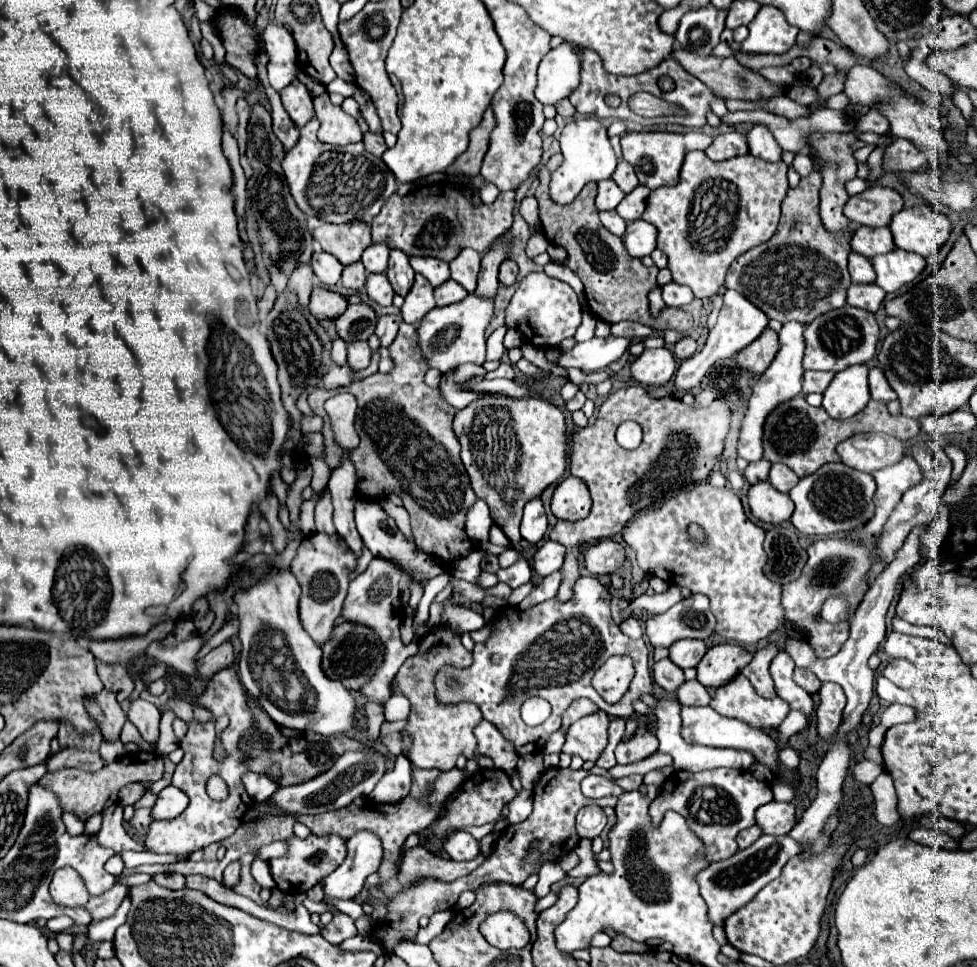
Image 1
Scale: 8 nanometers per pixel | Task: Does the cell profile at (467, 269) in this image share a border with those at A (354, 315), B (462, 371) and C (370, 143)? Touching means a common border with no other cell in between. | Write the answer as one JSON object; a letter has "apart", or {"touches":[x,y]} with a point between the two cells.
{"A":"apart","B":"apart","C":"apart"}

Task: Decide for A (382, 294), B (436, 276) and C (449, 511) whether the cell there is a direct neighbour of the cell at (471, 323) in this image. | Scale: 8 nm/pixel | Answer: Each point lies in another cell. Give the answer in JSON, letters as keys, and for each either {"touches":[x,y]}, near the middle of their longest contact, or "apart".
{"A":"apart","B":"apart","C":{"touches":[420,349]}}

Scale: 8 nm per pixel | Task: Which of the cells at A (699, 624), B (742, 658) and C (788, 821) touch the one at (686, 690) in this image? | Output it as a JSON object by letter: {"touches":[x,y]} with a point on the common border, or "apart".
{"A":"apart","B":{"touches":[703,685]},"C":"apart"}

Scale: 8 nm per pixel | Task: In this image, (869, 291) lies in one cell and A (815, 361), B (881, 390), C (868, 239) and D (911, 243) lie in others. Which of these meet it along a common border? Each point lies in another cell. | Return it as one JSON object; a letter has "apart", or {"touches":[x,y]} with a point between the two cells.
{"A":{"touches":[860,307]},"B":"apart","C":"apart","D":"apart"}

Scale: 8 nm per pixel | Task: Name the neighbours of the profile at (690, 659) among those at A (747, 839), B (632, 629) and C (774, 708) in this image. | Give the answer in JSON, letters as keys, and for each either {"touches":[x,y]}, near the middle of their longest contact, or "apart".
{"A":"apart","B":"apart","C":"apart"}

